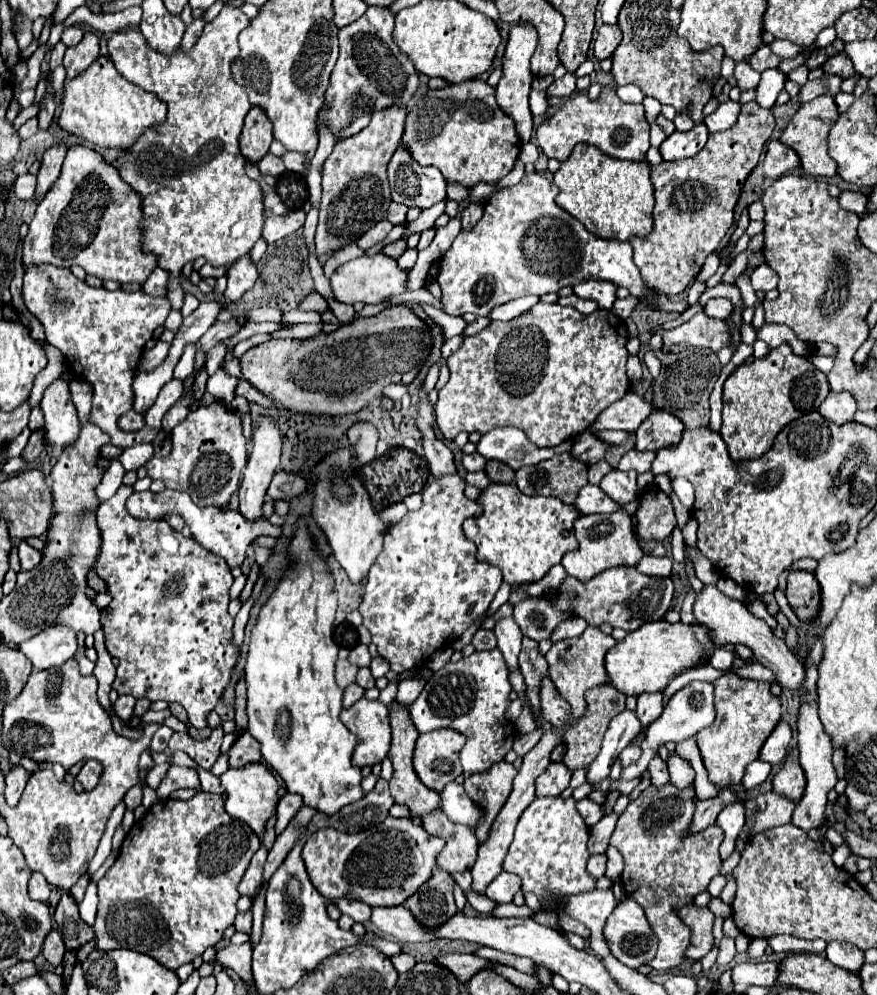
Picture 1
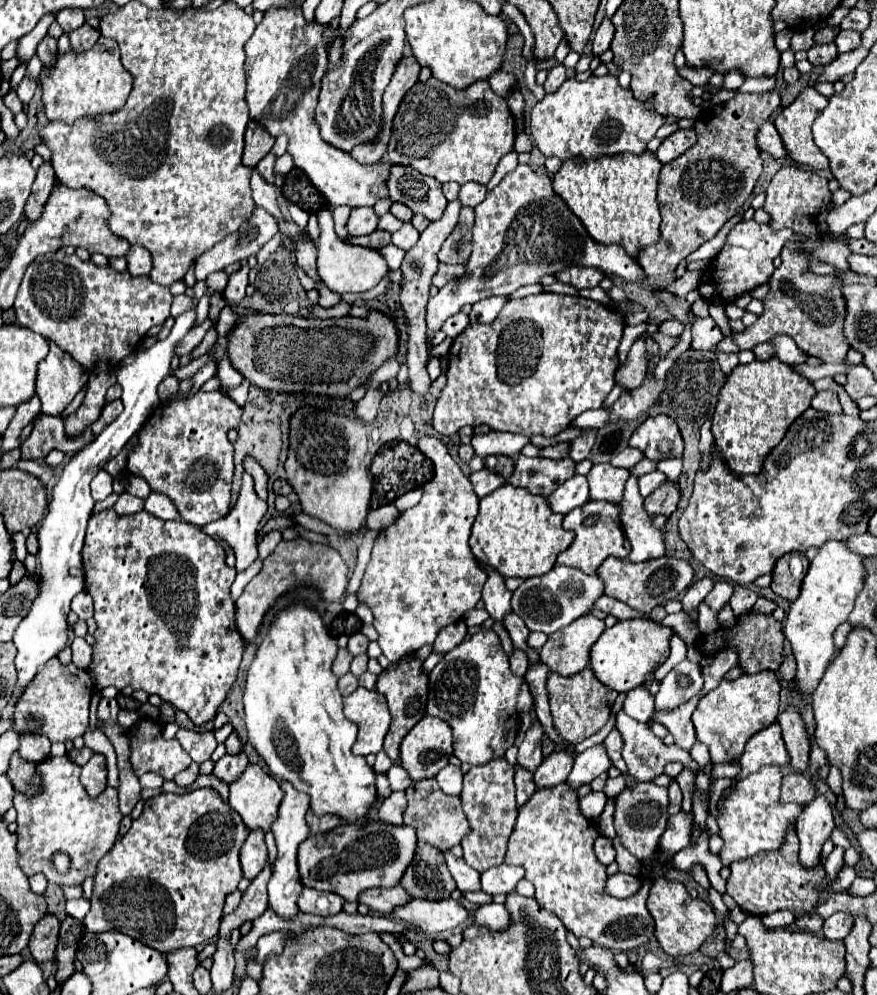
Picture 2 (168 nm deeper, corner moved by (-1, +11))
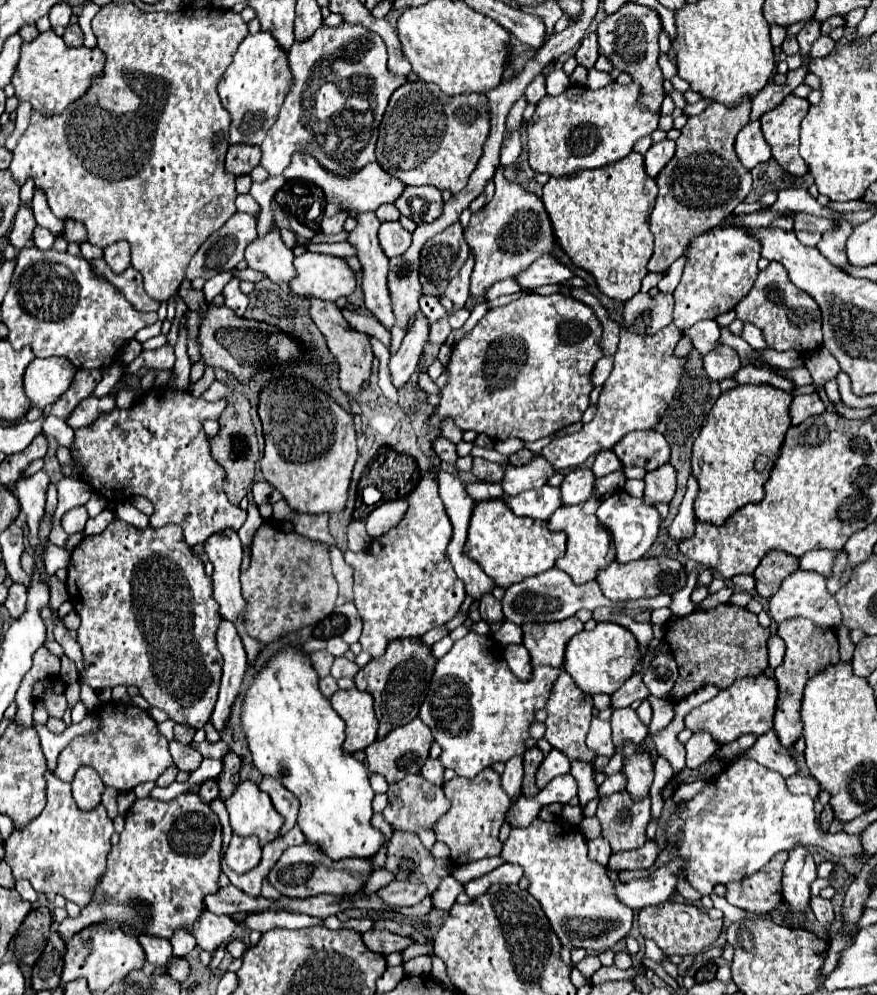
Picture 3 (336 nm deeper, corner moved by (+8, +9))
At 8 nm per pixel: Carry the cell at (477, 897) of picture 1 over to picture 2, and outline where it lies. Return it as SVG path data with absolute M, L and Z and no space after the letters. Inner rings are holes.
M444 852L444 858L448 862L448 870L452 872L452 878L456 880L456 886L460 892L478 892L480 890L480 872L472 870L464 860L456 860L452 852Z

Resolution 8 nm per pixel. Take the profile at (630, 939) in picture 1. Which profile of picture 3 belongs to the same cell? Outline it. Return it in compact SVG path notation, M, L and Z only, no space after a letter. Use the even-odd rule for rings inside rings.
M535 818L527 828L513 828L507 842L503 844L501 852L505 862L513 862L523 866L525 878L529 878L529 894L535 896L543 912L547 914L553 932L561 940L561 946L569 948L585 948L595 952L605 952L613 948L613 944L621 938L625 938L633 924L633 910L629 906L623 906L619 898L615 896L613 884L607 876L607 868L601 864L595 864L587 858L587 840L579 832L577 826L563 824L563 822L543 822Z

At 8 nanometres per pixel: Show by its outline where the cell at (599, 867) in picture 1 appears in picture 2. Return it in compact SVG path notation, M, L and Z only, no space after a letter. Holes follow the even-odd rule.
M598 836L596 842L594 842L594 852L596 852L596 858L598 858L600 864L608 866L610 862L614 862L616 852L614 852L612 840L608 840L608 838L604 838L604 836Z

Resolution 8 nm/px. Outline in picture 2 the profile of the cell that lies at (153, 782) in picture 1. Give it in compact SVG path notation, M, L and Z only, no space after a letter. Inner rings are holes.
M147 772L139 777L139 782L142 789L159 789L162 787L164 779L154 772Z

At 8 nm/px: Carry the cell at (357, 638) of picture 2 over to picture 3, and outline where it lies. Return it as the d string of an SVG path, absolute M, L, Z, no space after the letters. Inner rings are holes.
M329 638L325 650L331 652L333 656L343 656L349 650L349 644L345 644L341 638Z

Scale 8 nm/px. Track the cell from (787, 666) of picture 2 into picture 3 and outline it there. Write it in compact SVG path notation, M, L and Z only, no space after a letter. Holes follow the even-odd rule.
M771 634L769 636L769 666L777 668L783 662L783 656L785 656L785 642L777 634Z

